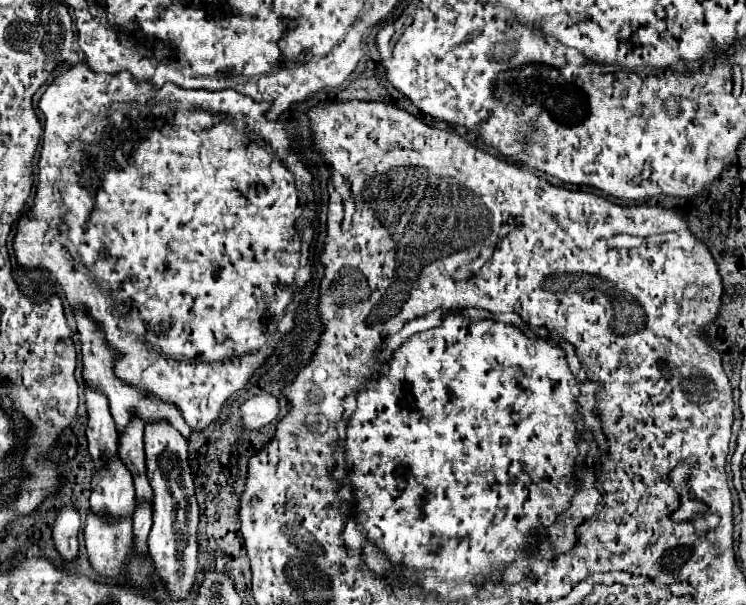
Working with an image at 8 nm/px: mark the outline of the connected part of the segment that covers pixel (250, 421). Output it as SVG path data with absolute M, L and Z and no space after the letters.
M252 396L250 400L246 400L240 406L242 428L258 430L258 428L270 424L272 420L276 420L278 412L280 412L280 408L278 408L278 400L274 396Z

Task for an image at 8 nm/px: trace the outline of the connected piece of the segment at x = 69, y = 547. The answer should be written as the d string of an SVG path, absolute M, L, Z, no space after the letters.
M72 504L62 506L54 518L52 538L54 538L58 552L66 560L74 560L78 554L78 530L80 530L78 510Z

